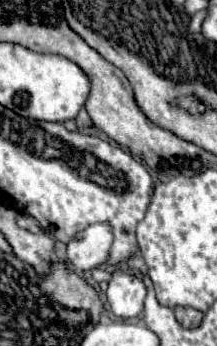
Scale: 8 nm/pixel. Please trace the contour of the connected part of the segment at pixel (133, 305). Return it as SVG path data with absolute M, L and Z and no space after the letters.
M115 271L105 295L113 315L117 315L119 319L133 319L139 317L143 311L147 289L141 279L125 275L123 271Z

